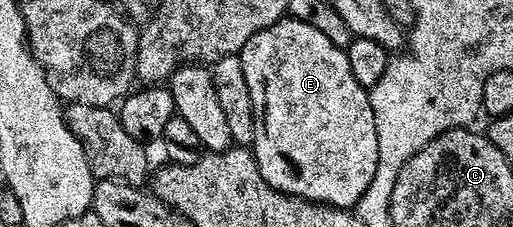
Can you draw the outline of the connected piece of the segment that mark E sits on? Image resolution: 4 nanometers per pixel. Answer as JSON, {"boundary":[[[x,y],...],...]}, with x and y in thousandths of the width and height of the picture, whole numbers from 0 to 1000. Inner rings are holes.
{"boundary":[[[548,84],[487,154],[483,185],[468,211],[464,247],[472,278],[472,317],[480,326],[480,383],[487,383],[487,436],[495,454],[495,612],[487,652],[499,692],[503,753],[511,753],[511,789],[519,789],[526,824],[563,850],[567,868],[585,868],[591,885],[616,885],[622,903],[647,903],[655,921],[684,925],[692,912],[706,877],[713,824],[721,824],[721,789],[729,789],[729,753],[737,736],[737,577],[729,559],[729,489],[721,471],[719,396],[706,388],[698,348],[690,348],[676,229],[651,207],[651,189],[643,189],[635,154],[612,137],[612,119],[596,119],[596,101],[587,93]]]}

